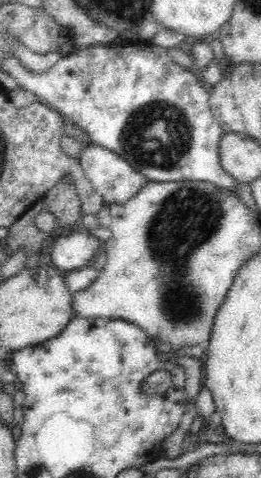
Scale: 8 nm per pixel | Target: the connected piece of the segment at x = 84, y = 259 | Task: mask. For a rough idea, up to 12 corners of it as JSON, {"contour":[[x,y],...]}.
{"contour":[[79,228],[53,236],[62,273],[88,266],[100,240]]}

